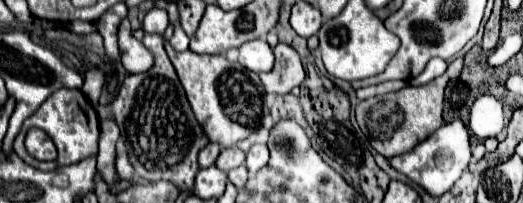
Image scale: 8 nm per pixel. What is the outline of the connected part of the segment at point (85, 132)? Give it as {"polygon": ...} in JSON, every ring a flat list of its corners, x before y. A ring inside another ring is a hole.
{"polygon":[[62,88,48,96,44,104,30,118,24,120,22,130,16,136,16,154,26,164,32,164,34,168,54,170,60,164,76,164,88,156,94,156,98,152,98,132,100,132,98,116,96,116,96,110,92,108,92,104,86,99,86,96,79,89],[30,128,40,128,52,138,52,142,58,148,58,162,40,162,28,154,28,150,24,148,24,138,26,138,26,132]]}

